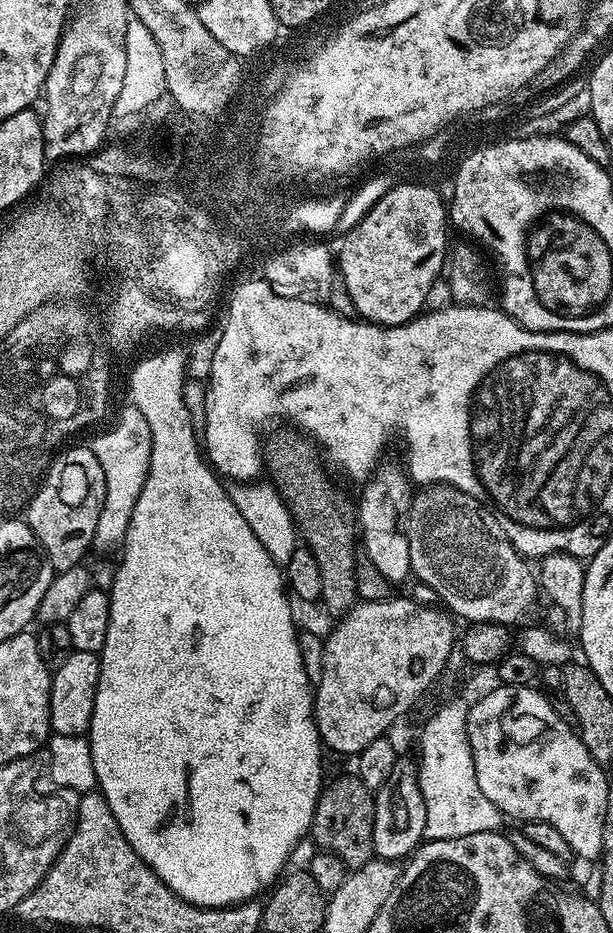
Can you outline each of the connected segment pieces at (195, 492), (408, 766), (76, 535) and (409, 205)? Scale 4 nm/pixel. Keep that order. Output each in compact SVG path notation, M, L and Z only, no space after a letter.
M156 352L153 356L148 356L145 360L138 361L132 368L132 377L128 380L128 388L132 391L133 401L131 400L131 403L134 405L137 412L144 415L146 422L150 426L152 453L150 454L148 477L144 483L144 489L142 490L142 494L138 494L138 502L134 502L134 514L130 518L128 532L124 535L124 543L122 545L124 557L121 558L120 565L116 568L116 577L112 580L112 588L110 587L110 630L106 630L104 649L98 653L100 658L100 677L97 682L92 724L88 728L86 737L89 748L92 751L94 774L96 775L98 791L106 798L106 802L110 806L110 810L114 814L114 818L118 822L118 826L122 830L126 842L130 842L132 849L147 862L153 874L155 874L175 896L181 896L186 902L197 904L199 908L231 908L234 904L242 904L256 898L256 895L260 892L260 884L264 887L264 890L271 889L273 885L277 883L281 873L285 871L284 863L287 862L288 855L295 850L296 843L298 843L303 836L307 837L309 835L312 827L316 803L319 801L322 791L322 781L320 782L320 752L322 753L322 741L320 739L320 731L316 729L316 717L314 715L314 684L313 681L309 680L306 674L304 663L302 662L302 654L298 650L298 627L296 628L295 622L292 621L292 608L288 605L290 596L286 591L286 580L282 575L281 565L277 564L274 558L270 558L270 554L266 554L266 546L262 546L262 542L258 542L258 538L254 535L254 530L250 530L249 524L246 523L246 518L242 518L242 514L238 514L238 506L234 506L234 502L228 497L227 487L225 487L223 483L220 485L220 482L222 482L221 477L213 471L209 461L202 455L201 441L199 439L196 441L196 432L192 429L192 412L188 409L187 402L184 401L183 354L180 352Z
M401 755L390 770L390 778L375 793L376 813L373 822L373 850L381 860L403 861L411 857L425 839L426 802L420 789L420 774L415 759Z
M83 446L66 457L56 481L40 493L28 524L56 572L77 567L83 561L80 559L90 552L94 530L98 530L98 514L102 514L102 502L106 502L106 474L102 474L102 466L91 447Z
M397 183L356 226L343 233L340 252L338 248L338 276L344 280L359 315L368 319L372 326L406 324L416 319L421 315L423 308L420 307L427 302L440 271L445 271L446 257L450 252L450 216L446 211L445 197L443 200L434 189L427 183Z

